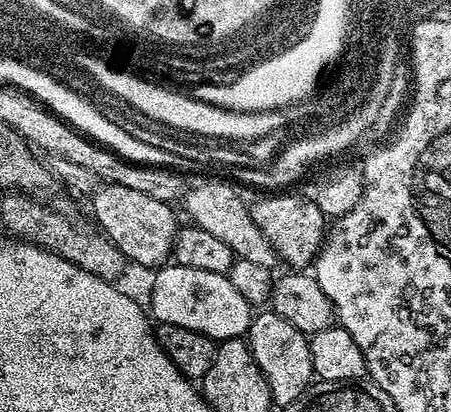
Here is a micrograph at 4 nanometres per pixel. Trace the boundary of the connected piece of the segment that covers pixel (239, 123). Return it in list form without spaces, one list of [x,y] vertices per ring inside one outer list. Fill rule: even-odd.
[[[95,65],[93,67],[98,74],[98,80],[104,87],[110,87],[125,104],[133,106],[139,111],[142,117],[163,127],[168,127],[177,133],[184,133],[189,137],[204,137],[209,141],[227,141],[230,144],[245,145],[256,144],[258,141],[265,141],[268,135],[276,133],[280,127],[289,123],[290,116],[284,110],[279,111],[228,111],[215,105],[207,105],[203,101],[194,99],[192,94],[184,98],[177,95],[166,94],[165,91],[157,90],[157,87],[146,86],[137,79],[126,78],[126,75],[113,74],[109,68]]]

